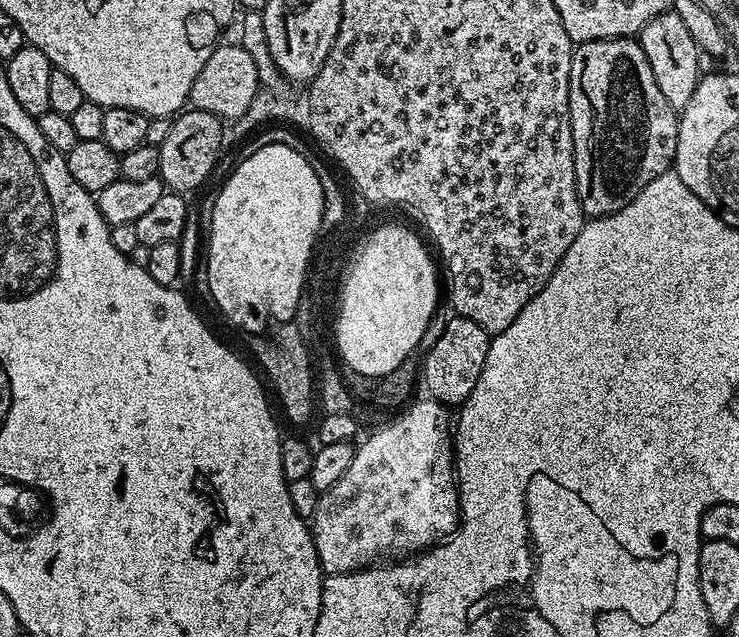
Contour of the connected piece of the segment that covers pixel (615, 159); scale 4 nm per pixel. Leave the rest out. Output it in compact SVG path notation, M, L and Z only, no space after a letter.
M619 36L575 45L568 101L576 193L585 217L622 210L654 178L673 167L678 112L662 98L639 39Z

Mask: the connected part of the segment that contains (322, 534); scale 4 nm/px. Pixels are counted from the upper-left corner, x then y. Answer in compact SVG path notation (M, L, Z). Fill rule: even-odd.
M423 399L409 403L397 420L370 433L358 444L345 473L329 489L319 493L310 527L321 573L337 576L371 568L389 558L408 558L447 540L456 531L461 521L460 489L456 482L450 420L448 424L449 409L438 400Z

